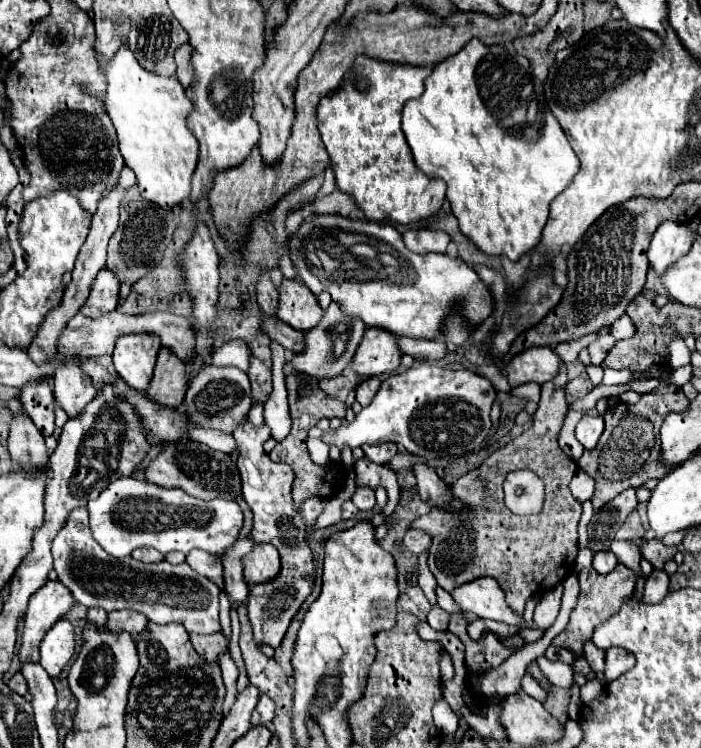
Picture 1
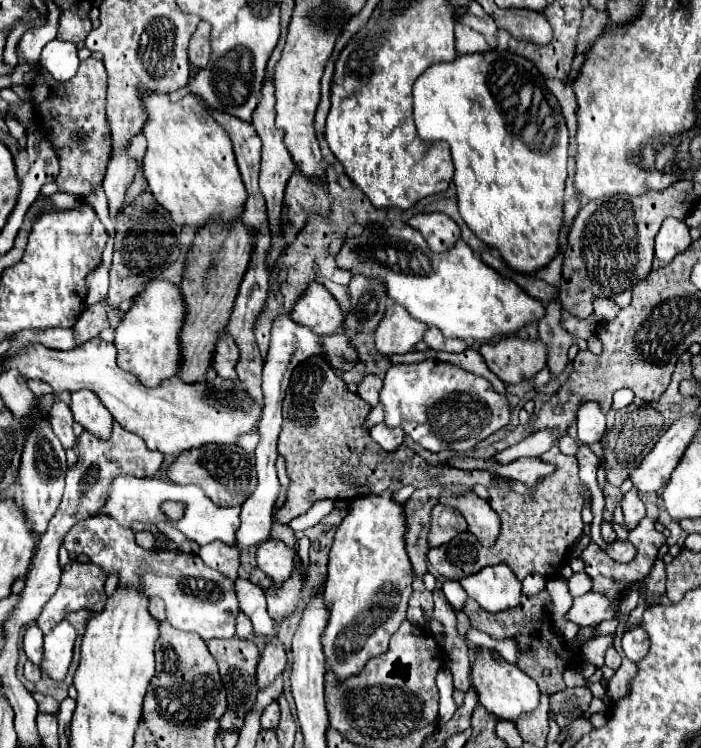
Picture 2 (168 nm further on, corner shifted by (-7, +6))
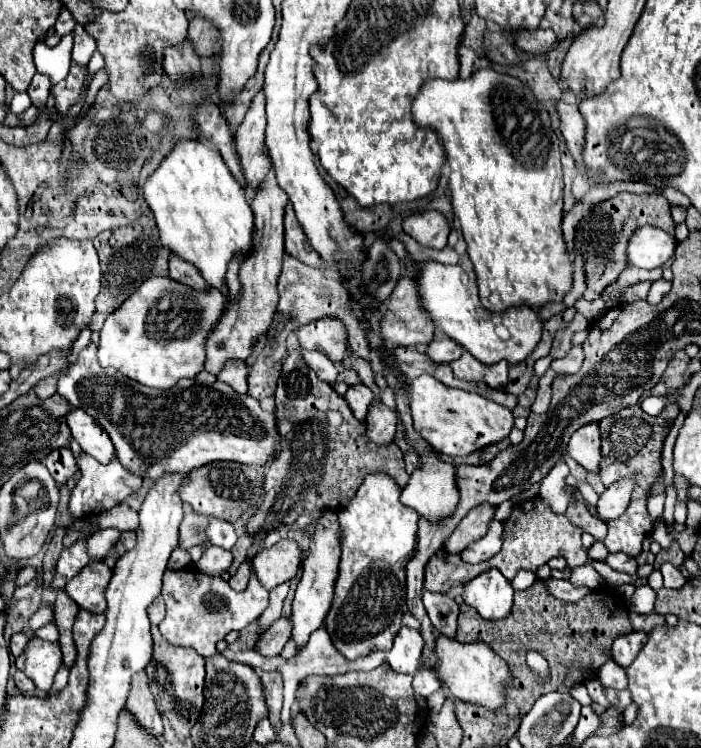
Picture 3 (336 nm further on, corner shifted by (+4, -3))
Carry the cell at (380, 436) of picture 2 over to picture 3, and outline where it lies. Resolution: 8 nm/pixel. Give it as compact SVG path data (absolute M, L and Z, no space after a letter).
M377 403L369 407L367 413L367 437L375 445L389 445L395 437L395 425L397 425L397 413L391 411L387 405Z

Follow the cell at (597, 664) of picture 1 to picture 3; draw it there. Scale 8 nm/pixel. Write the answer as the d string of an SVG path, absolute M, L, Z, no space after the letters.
M609 659L605 665L601 665L597 675L605 687L613 687L613 689L625 689L627 687L625 669L619 667L617 663L613 663L613 659Z

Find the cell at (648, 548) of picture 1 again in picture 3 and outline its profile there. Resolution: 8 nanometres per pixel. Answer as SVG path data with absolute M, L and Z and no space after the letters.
M629 611L629 621L631 621L631 627L635 631L645 631L645 633L649 633L657 625L665 625L665 617L659 615L659 613L655 613L655 611L653 613L647 613L647 615Z

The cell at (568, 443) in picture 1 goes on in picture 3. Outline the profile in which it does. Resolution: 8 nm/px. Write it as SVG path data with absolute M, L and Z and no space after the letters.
M559 461L551 471L549 475L541 481L541 491L539 495L547 501L547 503L553 503L553 509L555 511L565 511L569 499L567 495L563 493L563 487L565 487L565 477L569 475L569 467L565 461Z

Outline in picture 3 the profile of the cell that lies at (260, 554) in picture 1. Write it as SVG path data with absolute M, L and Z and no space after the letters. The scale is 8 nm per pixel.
M283 537L271 549L261 551L253 559L253 569L259 583L267 591L273 591L277 585L291 581L295 577L299 561L301 561L301 551L297 543Z

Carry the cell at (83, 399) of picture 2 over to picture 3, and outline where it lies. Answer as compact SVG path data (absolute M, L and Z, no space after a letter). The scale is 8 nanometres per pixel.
M71 409L67 413L67 425L71 429L73 439L87 455L95 457L101 463L107 463L115 455L113 443L109 443L109 435L105 435L105 431L95 425L95 419L83 409Z

